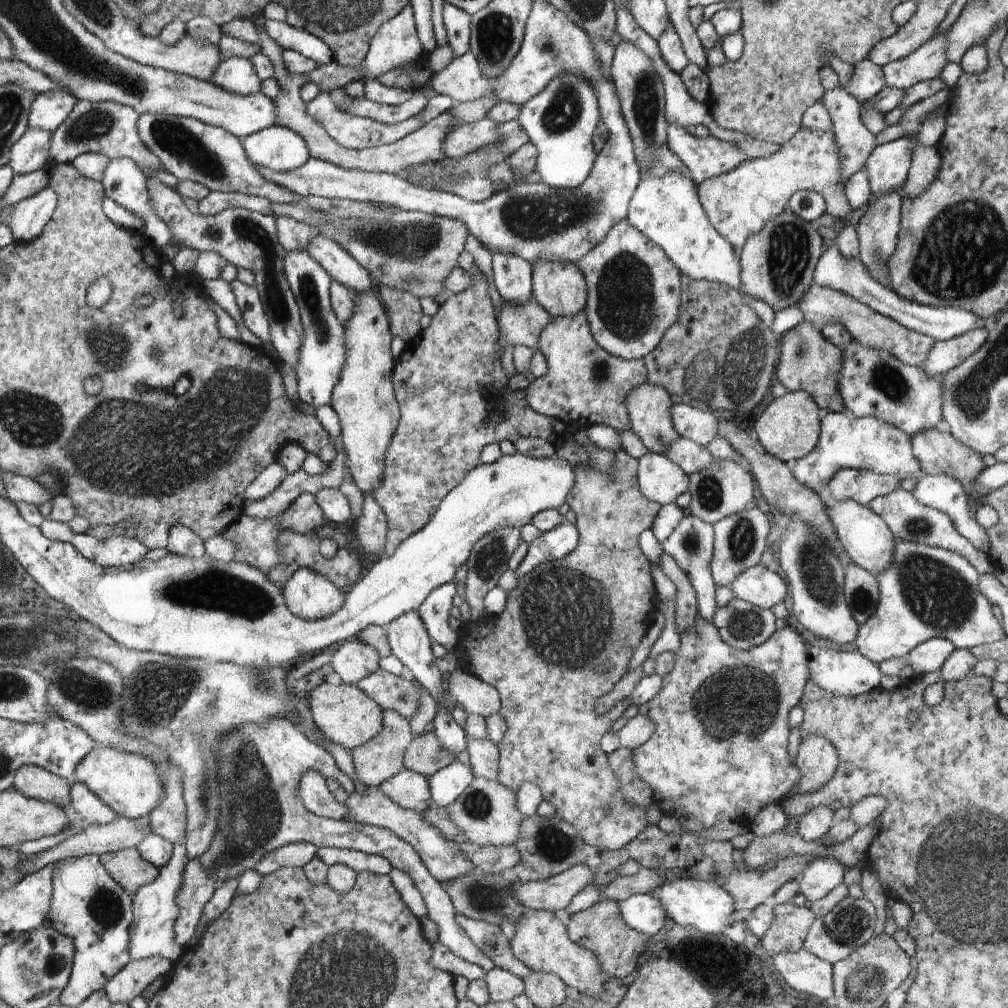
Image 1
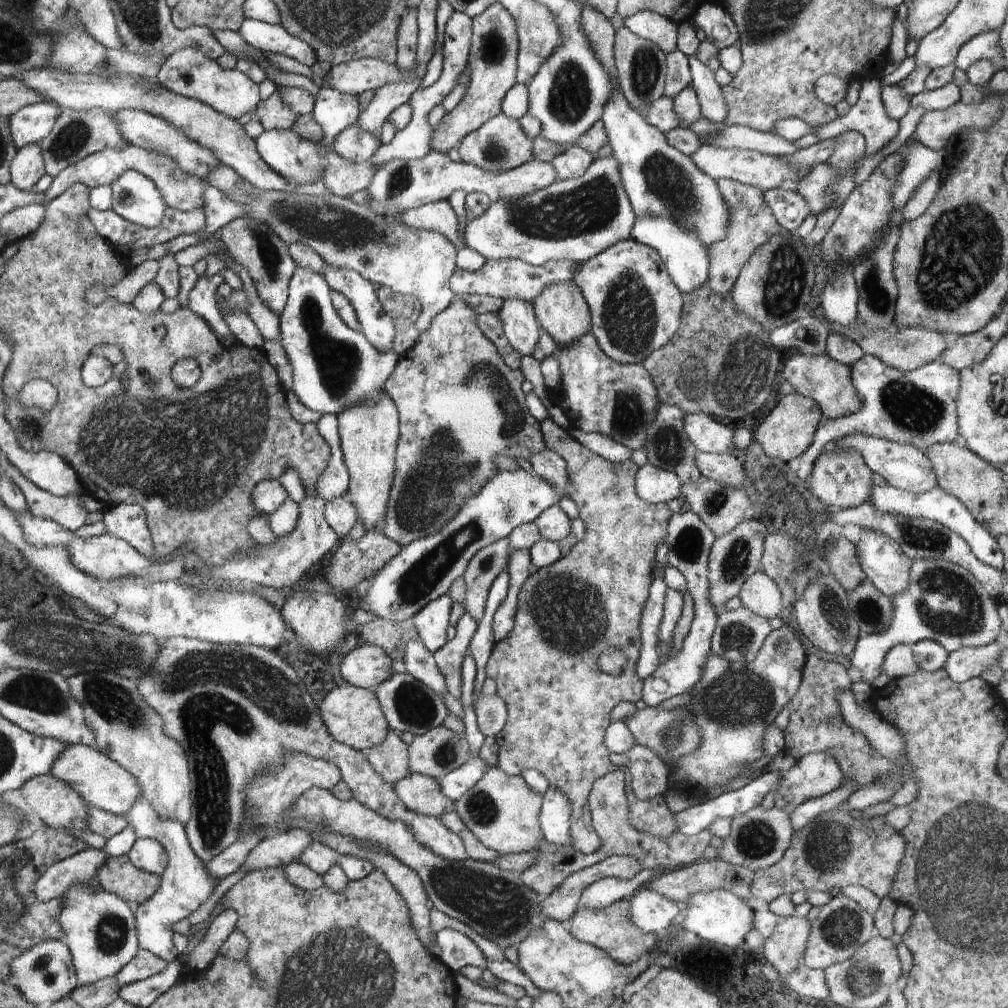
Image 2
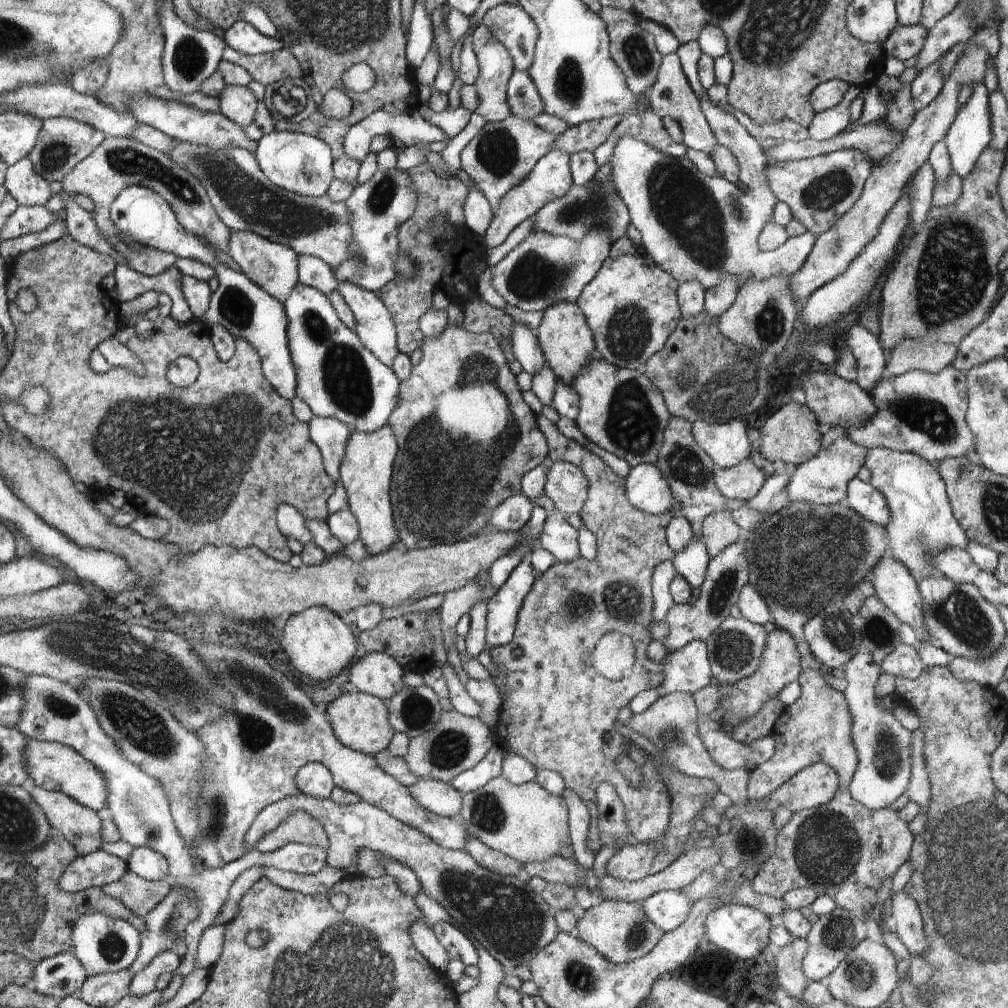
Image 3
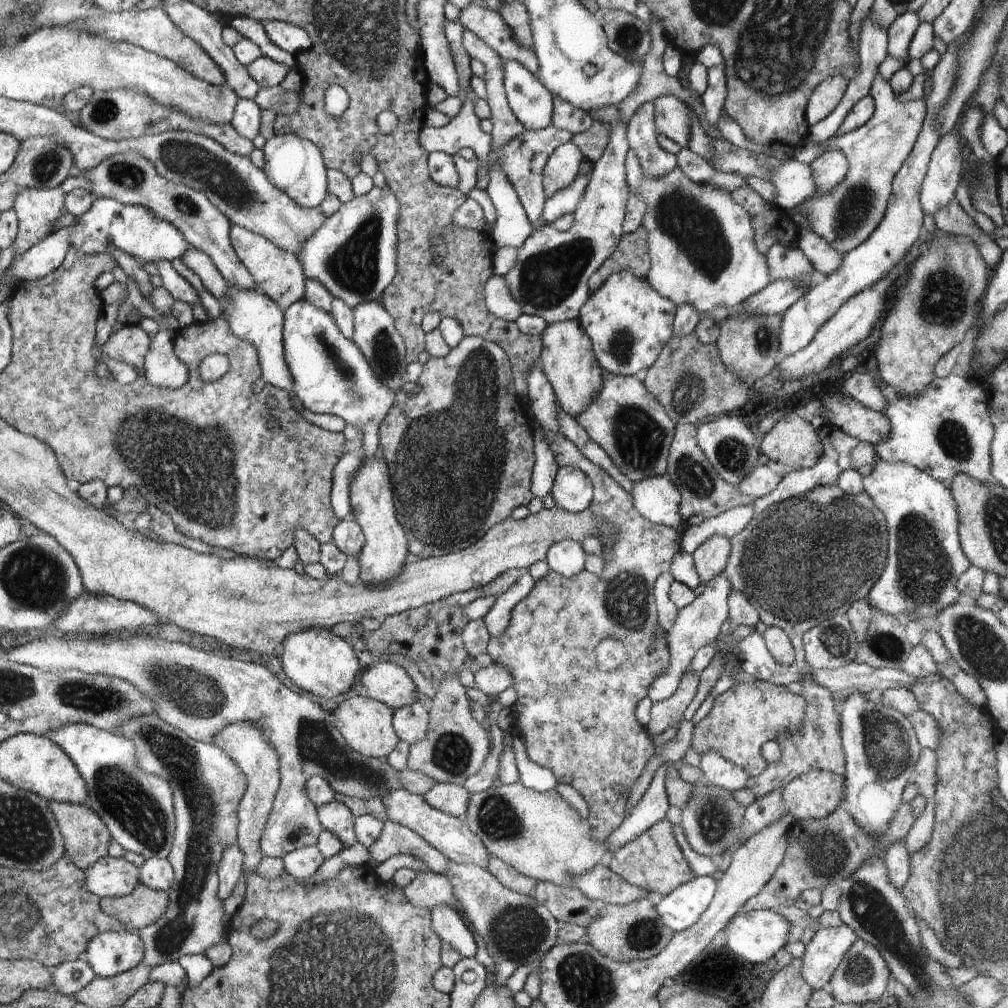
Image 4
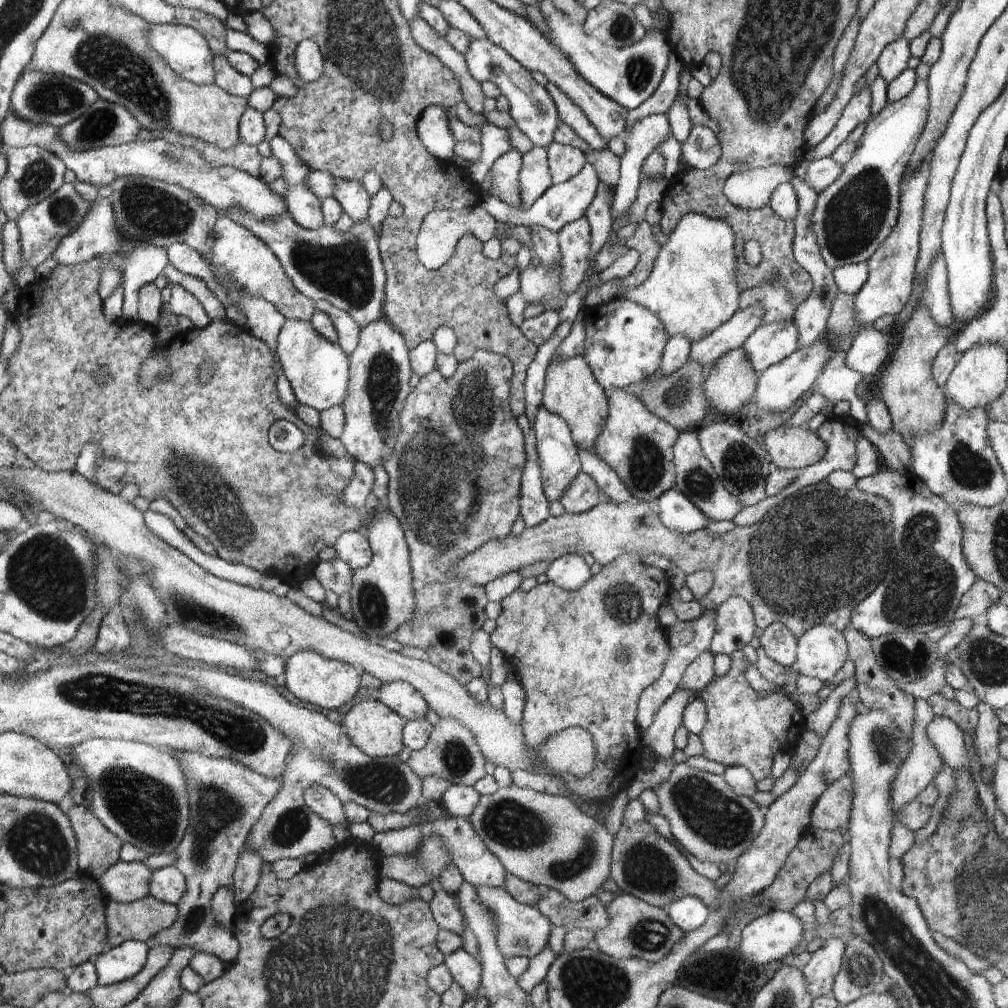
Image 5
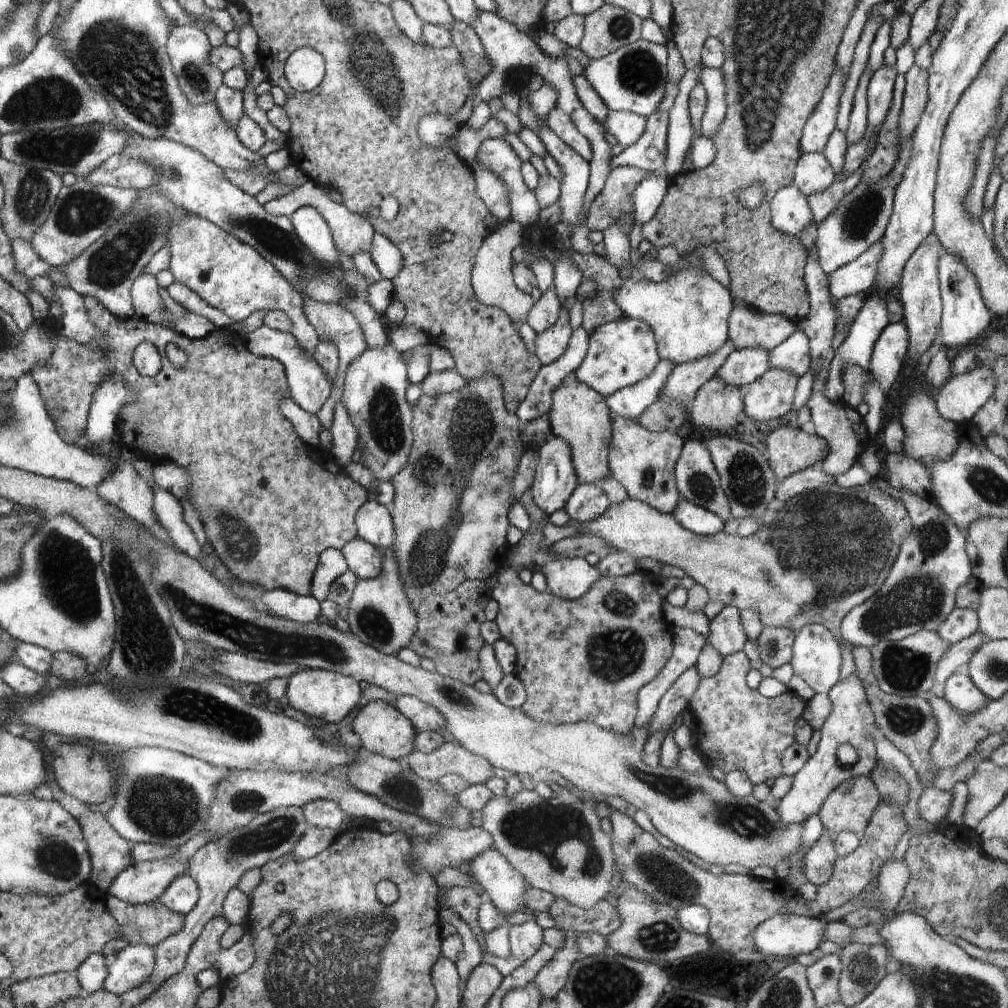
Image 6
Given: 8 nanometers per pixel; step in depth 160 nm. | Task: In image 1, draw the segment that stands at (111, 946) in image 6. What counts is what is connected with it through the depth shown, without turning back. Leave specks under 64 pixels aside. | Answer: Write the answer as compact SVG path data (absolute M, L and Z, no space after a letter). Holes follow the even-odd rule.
M136 847L99 856L108 874L128 895L134 896L145 885L158 878L159 869L146 862Z

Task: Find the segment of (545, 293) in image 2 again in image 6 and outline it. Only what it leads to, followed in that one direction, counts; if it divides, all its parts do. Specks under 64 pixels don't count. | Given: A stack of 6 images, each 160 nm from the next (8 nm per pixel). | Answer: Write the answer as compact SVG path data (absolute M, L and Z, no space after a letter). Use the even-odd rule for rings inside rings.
M569 374L554 390L549 410L553 434L568 444L573 469L579 485L599 485L611 474L607 450L612 438L612 412L605 398L594 389L582 384L575 374Z

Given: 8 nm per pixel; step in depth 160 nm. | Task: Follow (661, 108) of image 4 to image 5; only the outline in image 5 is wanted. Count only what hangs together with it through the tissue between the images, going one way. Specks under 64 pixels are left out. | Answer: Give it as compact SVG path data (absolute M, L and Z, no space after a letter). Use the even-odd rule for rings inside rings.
M657 113L656 115L646 116L646 118L640 118L636 124L630 126L628 134L622 136L626 150L624 150L624 156L619 158L621 163L620 179L616 186L616 194L614 194L614 204L612 204L610 210L613 222L628 220L630 206L636 202L636 196L638 196L638 186L642 175L643 163L656 149L658 144L664 144L664 142L666 142L666 138L668 138L670 134L673 134L673 131L672 128L670 128L667 114Z

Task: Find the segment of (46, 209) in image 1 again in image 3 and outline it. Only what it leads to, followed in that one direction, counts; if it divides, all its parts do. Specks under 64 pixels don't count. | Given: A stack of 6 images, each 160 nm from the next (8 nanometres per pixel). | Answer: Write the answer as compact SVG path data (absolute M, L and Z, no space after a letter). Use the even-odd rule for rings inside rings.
M106 137L84 159L69 172L62 181L64 192L73 195L86 195L94 202L93 219L98 229L105 235L110 245L122 256L128 257L129 250L116 238L118 228L110 220L110 205L126 188L138 185L160 193L175 212L178 222L198 237L209 243L214 249L229 254L230 229L220 220L212 206L206 189L185 168L175 165L167 156L157 149L124 137Z

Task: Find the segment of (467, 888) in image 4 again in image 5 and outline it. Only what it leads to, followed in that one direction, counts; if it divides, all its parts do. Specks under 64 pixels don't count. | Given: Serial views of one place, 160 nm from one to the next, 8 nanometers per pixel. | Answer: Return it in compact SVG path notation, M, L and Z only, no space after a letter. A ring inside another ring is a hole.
M476 887L479 901L489 910L497 926L497 945L504 957L520 956L532 958L544 947L552 930L552 924L538 909L516 902L505 888Z

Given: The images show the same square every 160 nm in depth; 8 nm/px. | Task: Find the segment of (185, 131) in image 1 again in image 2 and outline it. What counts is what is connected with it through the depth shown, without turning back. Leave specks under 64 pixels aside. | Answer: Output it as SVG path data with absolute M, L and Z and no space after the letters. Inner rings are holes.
M124 109L114 114L114 120L118 122L118 130L122 134L122 138L126 138L129 144L140 146L141 148L152 150L152 152L158 152L158 154L164 154L174 160L182 172L190 174L190 176L196 176L200 178L202 182L207 181L208 174L217 165L224 165L222 160L218 160L212 150L206 150L200 146L200 142L196 140L190 140L188 134L184 134L180 128L174 128L172 124L168 124L166 118L162 116L153 116L144 112L144 110Z

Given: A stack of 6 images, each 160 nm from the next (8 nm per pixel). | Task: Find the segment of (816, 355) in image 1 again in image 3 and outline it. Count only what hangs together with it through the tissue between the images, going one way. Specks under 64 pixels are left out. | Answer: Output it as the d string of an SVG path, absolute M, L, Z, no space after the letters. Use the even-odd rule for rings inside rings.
M804 372L800 377L806 395L807 407L816 415L819 423L850 427L863 427L877 413L870 394L865 393L857 383L851 383L830 372Z

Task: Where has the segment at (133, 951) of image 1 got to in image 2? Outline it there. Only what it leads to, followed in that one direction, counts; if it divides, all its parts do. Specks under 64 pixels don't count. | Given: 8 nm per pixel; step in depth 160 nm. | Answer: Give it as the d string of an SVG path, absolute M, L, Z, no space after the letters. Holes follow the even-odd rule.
M143 793L132 803L124 817L133 828L137 839L154 839L167 852L167 867L161 874L160 888L146 902L134 906L134 915L139 948L146 949L170 964L179 957L172 942L174 932L170 926L196 912L212 896L219 880L208 872L205 863L194 854L184 825L162 818Z

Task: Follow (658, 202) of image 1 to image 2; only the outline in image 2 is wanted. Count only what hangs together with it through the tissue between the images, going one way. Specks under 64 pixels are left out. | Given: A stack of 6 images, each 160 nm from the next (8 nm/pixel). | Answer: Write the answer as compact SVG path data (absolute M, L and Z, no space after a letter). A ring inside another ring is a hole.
M644 214L642 218L634 220L634 226L630 230L631 238L641 244L654 248L662 262L672 282L678 286L681 294L688 294L698 290L704 282L708 281L710 272L710 248L704 246L696 234L696 230L686 230L678 222L666 216L654 216L654 214Z

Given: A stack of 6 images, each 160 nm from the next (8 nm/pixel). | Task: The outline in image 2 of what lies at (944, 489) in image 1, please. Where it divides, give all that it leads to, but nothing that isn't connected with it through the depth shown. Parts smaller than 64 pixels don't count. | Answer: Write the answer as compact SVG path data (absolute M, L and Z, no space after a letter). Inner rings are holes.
M874 485L866 502L872 504L880 512L890 512L890 514L900 514L900 516L908 516L908 518L922 518L940 522L944 526L948 526L952 532L958 534L970 546L970 550L976 554L980 562L992 566L998 571L1003 569L1004 554L1000 551L997 540L978 523L970 510L954 494L948 494L938 486L928 490L928 492L922 492L922 494L913 494L895 487Z

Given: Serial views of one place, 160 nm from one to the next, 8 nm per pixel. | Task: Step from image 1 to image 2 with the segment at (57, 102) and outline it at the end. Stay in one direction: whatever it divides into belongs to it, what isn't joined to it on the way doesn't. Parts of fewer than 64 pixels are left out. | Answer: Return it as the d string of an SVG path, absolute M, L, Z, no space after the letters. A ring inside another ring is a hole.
M53 101L36 102L36 104L24 106L11 115L10 136L16 149L43 141L56 126L56 120L62 111L63 109Z

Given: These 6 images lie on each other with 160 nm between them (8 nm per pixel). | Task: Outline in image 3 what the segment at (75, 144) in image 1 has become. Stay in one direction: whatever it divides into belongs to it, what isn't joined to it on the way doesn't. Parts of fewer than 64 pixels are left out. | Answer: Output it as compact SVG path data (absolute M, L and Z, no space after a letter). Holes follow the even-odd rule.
M52 117L43 120L38 138L27 157L36 174L39 174L44 180L62 182L63 178L72 172L72 169L81 160L84 160L104 138L106 138L105 134L93 126L66 117Z

